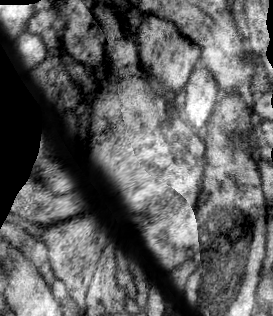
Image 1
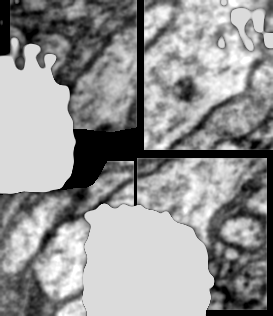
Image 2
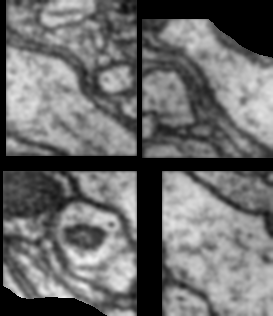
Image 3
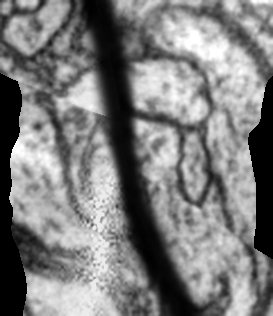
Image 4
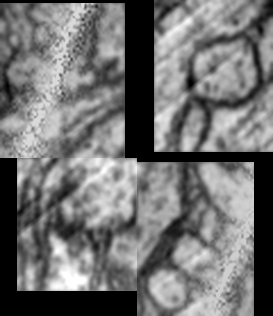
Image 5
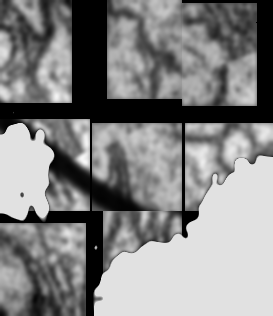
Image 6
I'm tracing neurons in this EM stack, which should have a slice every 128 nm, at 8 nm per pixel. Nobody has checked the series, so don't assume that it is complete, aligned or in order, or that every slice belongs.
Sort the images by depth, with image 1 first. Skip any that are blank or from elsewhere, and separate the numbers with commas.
1, 6, 5, 4, 2, 3

